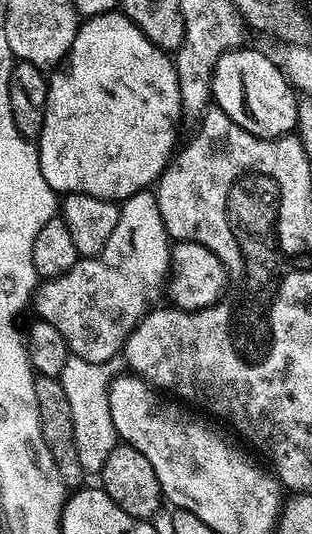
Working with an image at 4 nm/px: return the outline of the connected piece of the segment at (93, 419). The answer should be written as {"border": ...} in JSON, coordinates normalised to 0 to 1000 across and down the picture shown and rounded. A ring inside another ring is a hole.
{"border":[[[228,665],[196,700],[205,738],[218,738],[218,760],[231,760],[237,777],[237,811],[250,822],[250,848],[266,886],[324,886],[333,865],[346,865],[346,850],[385,828],[372,798],[359,790],[353,766],[353,715],[394,695],[397,682],[388,672],[359,674],[272,674]]]}

